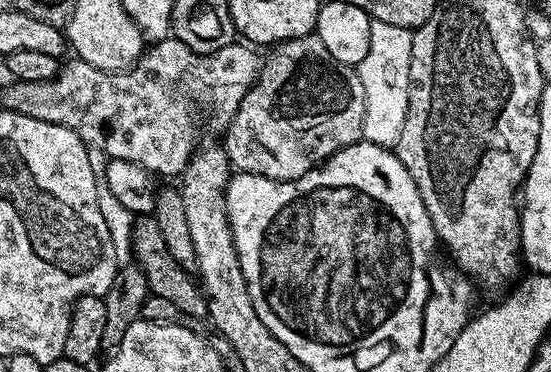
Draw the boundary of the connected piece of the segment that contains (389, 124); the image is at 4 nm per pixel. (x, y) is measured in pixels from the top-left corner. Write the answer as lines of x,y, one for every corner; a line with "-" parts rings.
373,21
371,47
367,47
367,56
363,58
363,63
356,66
365,92
365,118
361,132
364,140
386,147
397,144
399,131
403,131
403,119
407,115
409,102
412,42
413,30
395,27
395,23

